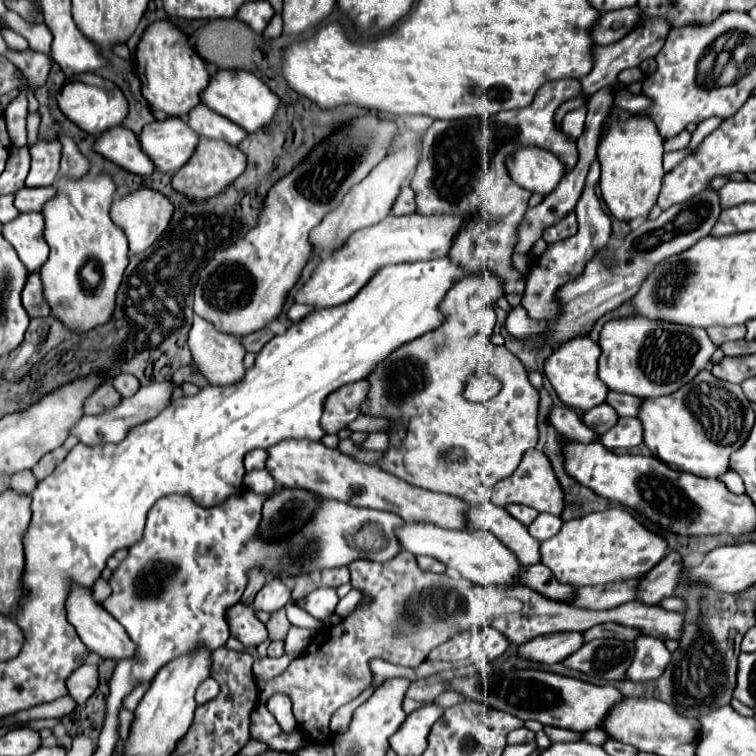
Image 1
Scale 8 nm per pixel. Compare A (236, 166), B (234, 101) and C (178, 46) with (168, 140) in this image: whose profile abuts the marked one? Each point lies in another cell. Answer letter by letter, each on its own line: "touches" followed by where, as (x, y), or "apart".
A: touches (193, 153)
B: apart
C: touches (176, 116)

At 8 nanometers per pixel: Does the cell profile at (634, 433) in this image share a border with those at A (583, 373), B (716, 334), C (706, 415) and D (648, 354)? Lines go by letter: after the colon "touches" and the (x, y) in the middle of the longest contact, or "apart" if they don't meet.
A: apart
B: apart
C: touches (642, 428)
D: apart

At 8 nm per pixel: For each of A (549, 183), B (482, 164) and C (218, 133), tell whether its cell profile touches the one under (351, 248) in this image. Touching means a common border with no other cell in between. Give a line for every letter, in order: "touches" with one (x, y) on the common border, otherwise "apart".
A: apart
B: touches (448, 214)
C: apart

